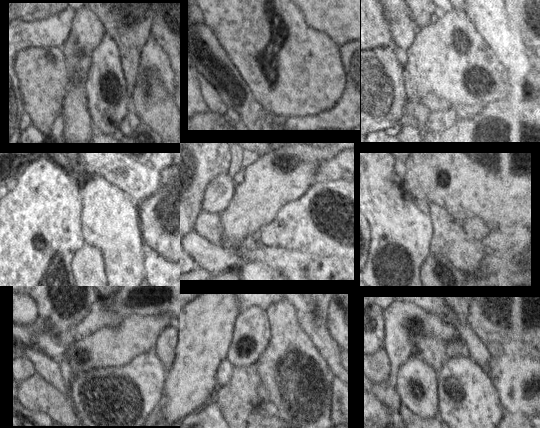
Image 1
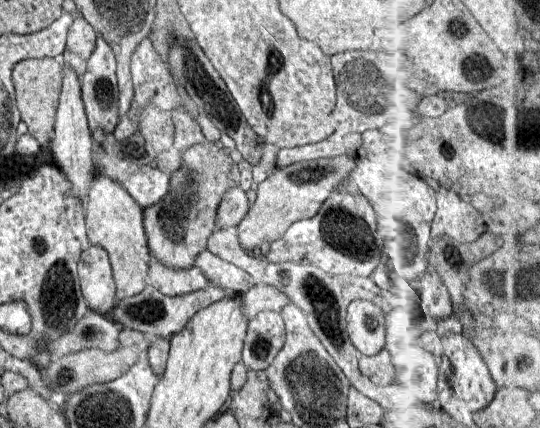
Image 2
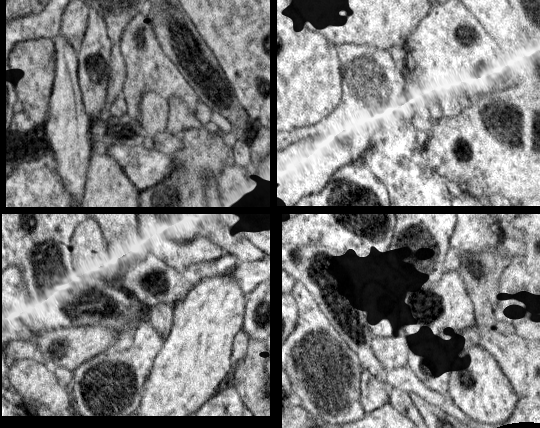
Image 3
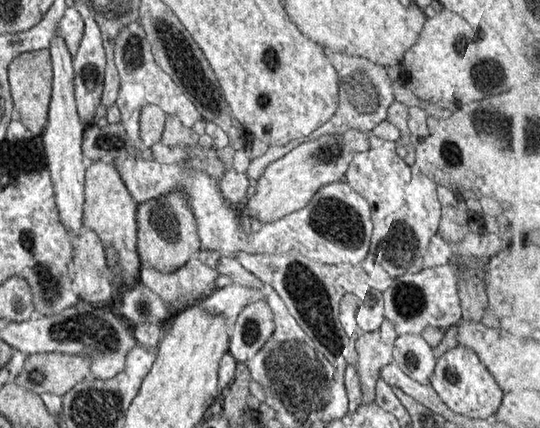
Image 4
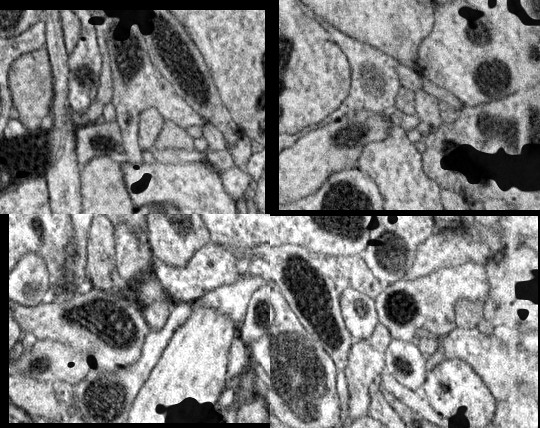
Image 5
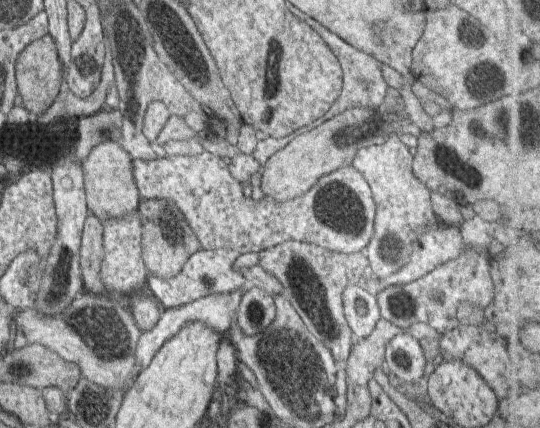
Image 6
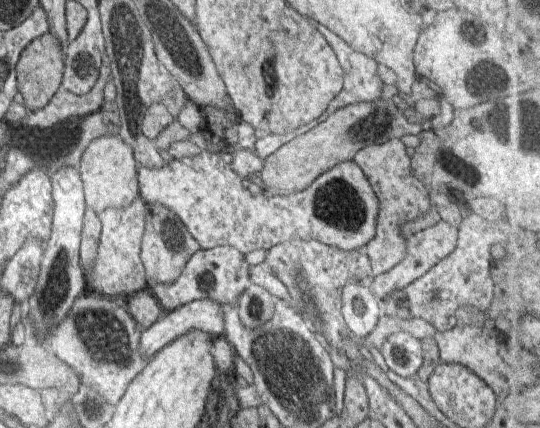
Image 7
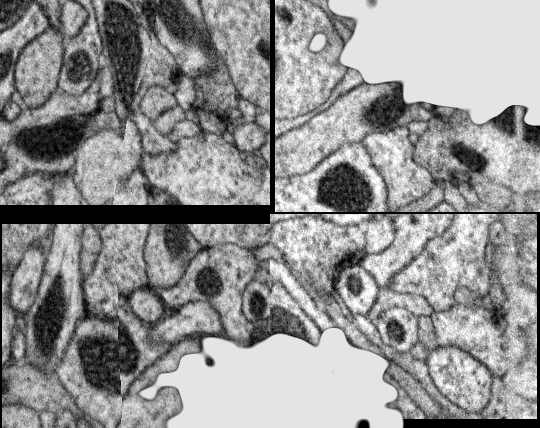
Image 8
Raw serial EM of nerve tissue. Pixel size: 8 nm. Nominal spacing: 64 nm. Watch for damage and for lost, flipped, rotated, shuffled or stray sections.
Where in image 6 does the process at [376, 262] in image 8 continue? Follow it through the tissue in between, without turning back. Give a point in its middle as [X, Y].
[444, 244]

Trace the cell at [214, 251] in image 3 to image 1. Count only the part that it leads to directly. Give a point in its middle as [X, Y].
[166, 276]

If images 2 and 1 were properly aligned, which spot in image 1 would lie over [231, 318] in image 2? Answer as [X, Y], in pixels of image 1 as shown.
[214, 312]

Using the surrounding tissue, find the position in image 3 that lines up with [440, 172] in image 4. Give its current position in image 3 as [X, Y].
[449, 168]

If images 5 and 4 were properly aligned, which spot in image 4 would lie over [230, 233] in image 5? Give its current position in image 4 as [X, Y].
[217, 246]

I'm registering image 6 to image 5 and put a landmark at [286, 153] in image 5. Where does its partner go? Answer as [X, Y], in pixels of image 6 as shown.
[278, 157]

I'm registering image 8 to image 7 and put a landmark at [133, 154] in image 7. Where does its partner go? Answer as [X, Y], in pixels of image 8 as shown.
[133, 133]

